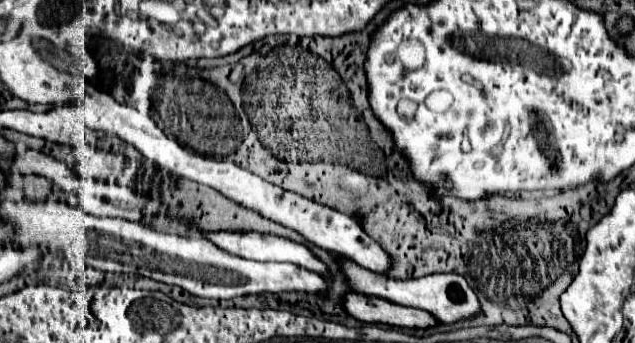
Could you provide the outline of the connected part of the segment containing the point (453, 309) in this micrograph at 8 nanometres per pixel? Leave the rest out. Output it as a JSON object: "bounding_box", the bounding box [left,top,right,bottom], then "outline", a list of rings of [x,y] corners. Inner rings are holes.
{"bounding_box":[338,257,482,323],"outline":[[[338,257],[338,259],[340,259],[340,267],[344,269],[346,281],[350,283],[350,287],[354,291],[384,297],[384,299],[400,303],[400,305],[424,309],[424,311],[436,315],[436,319],[440,319],[442,323],[468,321],[468,319],[482,313],[482,307],[480,307],[480,301],[478,301],[476,293],[468,287],[466,279],[462,275],[458,275],[458,273],[444,273],[444,275],[428,275],[424,279],[394,281],[394,279],[388,279],[386,275],[376,275],[372,271],[364,271],[364,267],[356,267],[352,261],[348,261],[344,257]]]}

